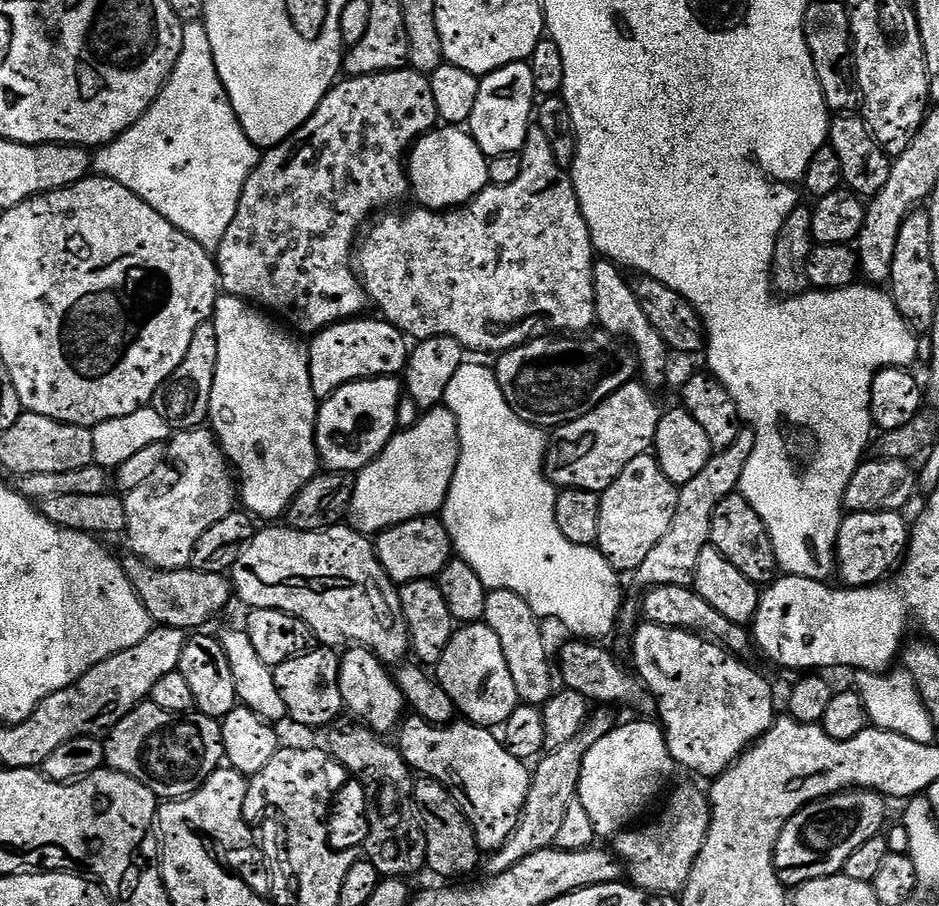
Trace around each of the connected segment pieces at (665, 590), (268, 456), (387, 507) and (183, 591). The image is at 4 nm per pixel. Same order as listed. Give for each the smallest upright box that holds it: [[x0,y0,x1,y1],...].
[[642,584,754,658],[210,295,318,522],[347,408,460,534],[122,555,234,630]]

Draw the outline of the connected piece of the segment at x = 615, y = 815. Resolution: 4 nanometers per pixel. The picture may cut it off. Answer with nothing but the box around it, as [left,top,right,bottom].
[576,718,674,838]

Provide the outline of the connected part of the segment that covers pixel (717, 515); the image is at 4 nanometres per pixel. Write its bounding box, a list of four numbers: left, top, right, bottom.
[710,494,778,586]

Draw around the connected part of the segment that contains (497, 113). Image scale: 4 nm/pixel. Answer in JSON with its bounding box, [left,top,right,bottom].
[466,62,537,158]

